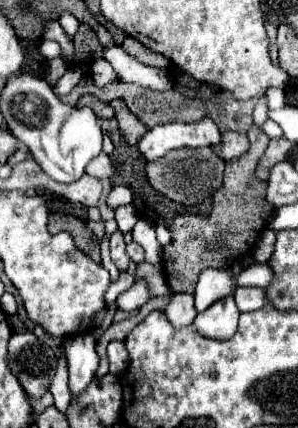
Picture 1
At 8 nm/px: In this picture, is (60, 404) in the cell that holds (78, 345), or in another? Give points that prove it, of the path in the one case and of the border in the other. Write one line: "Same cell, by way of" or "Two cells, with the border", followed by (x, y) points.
Two cells, with the border (63, 342), (64, 349), (66, 352), (66, 359), (69, 367), (68, 385), (69, 390), (71, 391), (72, 399), (74, 401)

